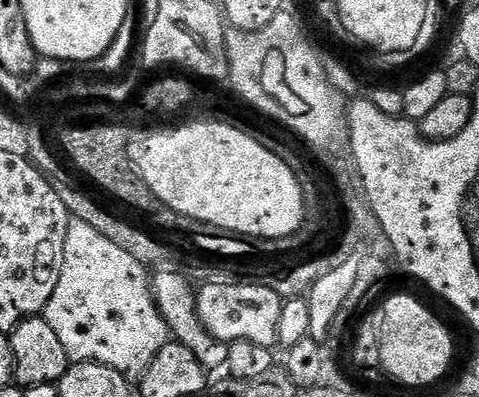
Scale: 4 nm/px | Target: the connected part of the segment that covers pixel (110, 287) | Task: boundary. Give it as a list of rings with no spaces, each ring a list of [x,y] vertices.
[[[74,219],[69,222],[67,243],[63,247],[63,267],[59,283],[43,316],[47,323],[51,323],[55,335],[59,335],[63,342],[63,351],[67,351],[70,362],[94,361],[111,367],[130,379],[141,378],[162,347],[171,341],[169,324],[153,302],[151,277],[146,266],[141,265],[123,248],[111,243],[106,236],[99,235],[90,224]]]

